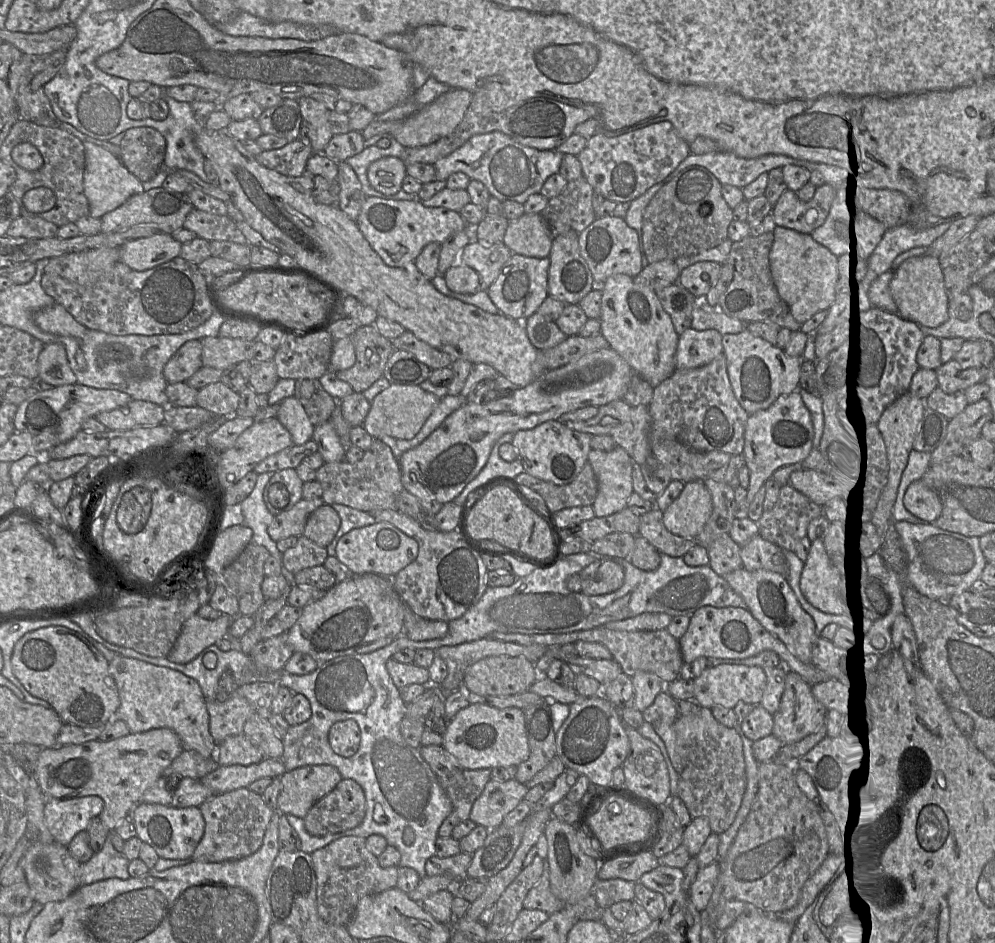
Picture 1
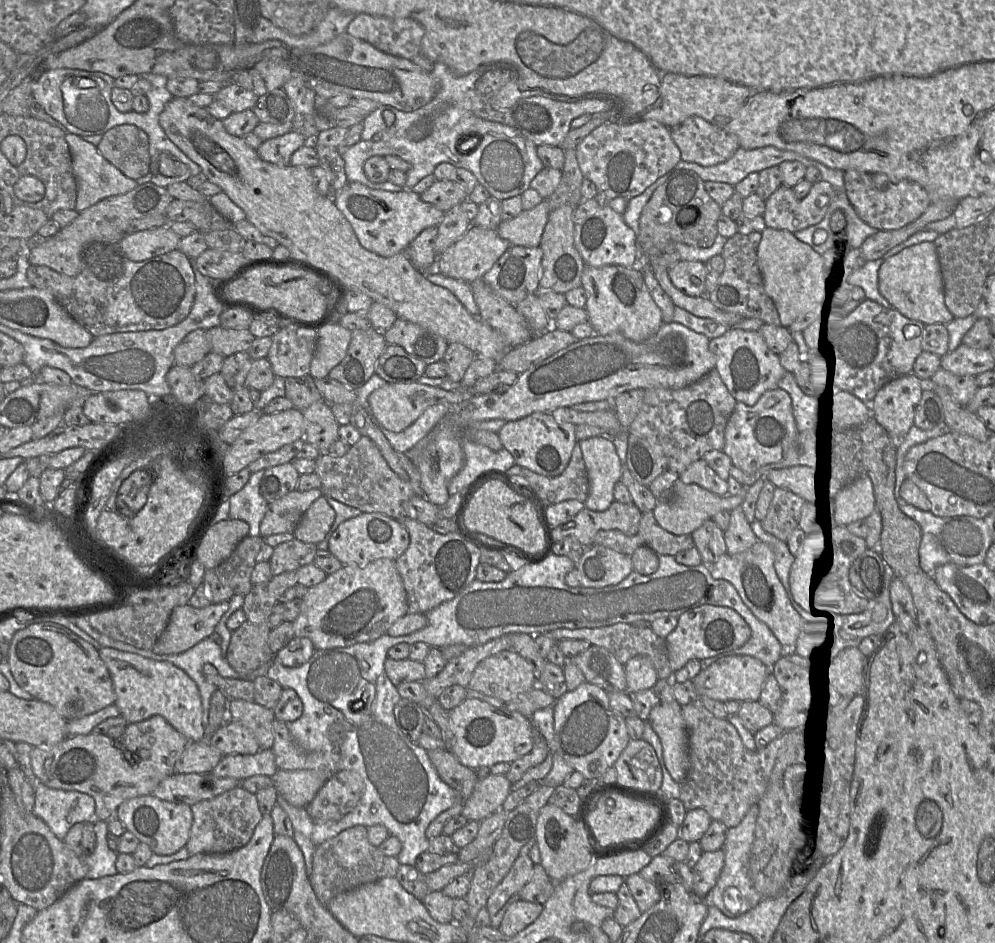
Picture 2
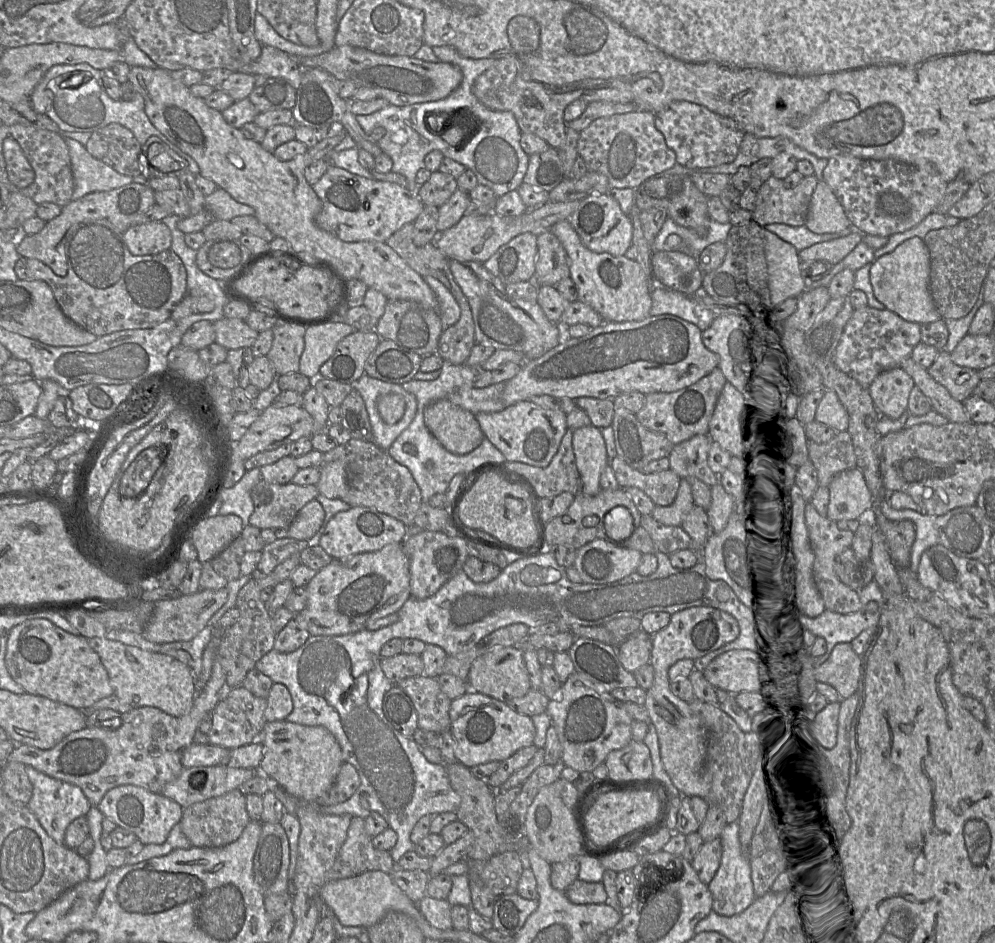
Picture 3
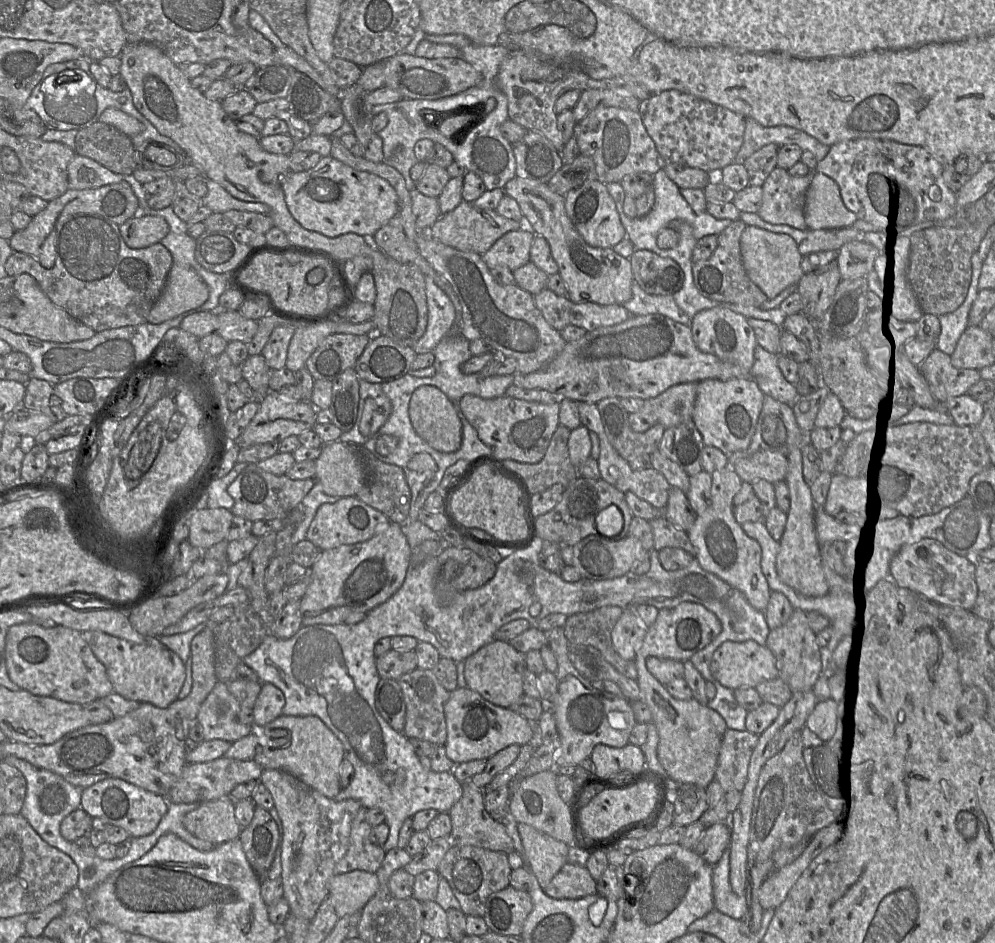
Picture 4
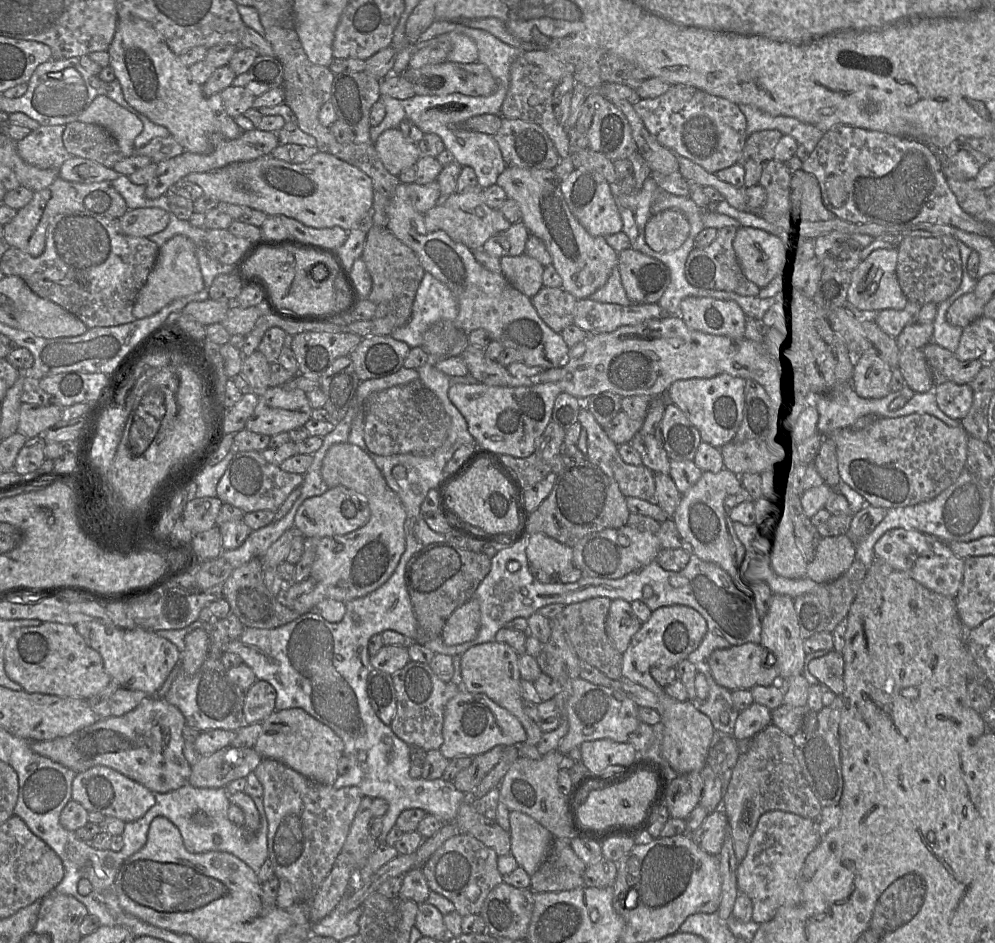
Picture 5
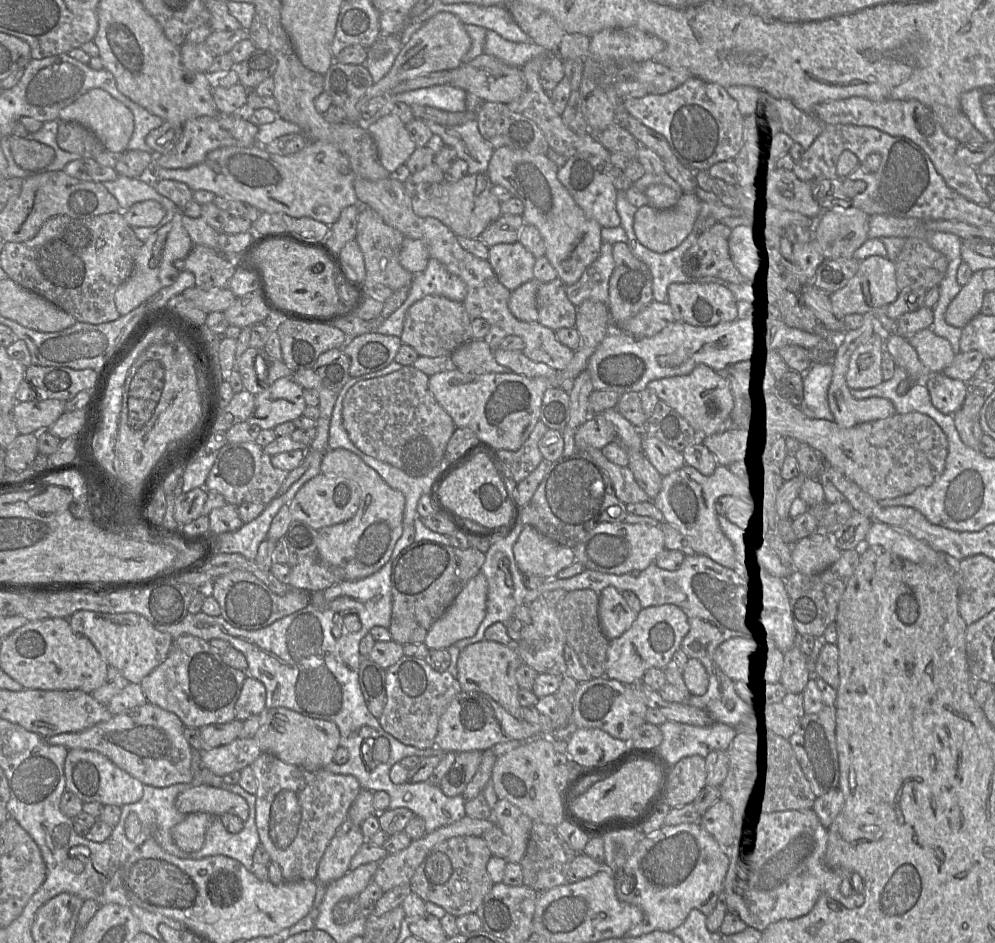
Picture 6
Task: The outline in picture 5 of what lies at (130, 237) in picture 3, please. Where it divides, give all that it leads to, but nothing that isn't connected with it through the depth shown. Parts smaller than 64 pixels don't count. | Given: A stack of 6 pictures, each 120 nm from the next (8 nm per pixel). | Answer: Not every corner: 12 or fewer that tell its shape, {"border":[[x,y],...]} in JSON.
{"border":[[159,207],[127,210],[119,221],[127,235],[163,231],[169,216]]}

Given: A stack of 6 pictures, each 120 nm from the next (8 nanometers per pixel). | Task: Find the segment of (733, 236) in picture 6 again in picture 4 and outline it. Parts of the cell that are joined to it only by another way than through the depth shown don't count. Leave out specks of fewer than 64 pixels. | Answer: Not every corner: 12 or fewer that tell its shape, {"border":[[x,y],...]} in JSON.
{"border":[[747,226],[747,276],[768,299],[803,275],[787,234]]}

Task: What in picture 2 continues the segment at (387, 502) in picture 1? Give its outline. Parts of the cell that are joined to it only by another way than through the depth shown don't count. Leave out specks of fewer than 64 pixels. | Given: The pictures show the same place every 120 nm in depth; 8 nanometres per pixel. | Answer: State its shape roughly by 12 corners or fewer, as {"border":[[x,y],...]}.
{"border":[[362,436],[320,454],[322,495],[403,520],[412,487]]}

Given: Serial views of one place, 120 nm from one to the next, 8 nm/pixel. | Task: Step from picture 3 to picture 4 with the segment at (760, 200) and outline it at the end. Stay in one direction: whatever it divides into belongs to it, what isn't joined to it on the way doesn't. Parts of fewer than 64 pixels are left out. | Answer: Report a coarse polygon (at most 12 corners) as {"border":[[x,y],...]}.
{"border":[[776,166],[762,185],[759,217],[808,229],[806,192],[815,172]]}

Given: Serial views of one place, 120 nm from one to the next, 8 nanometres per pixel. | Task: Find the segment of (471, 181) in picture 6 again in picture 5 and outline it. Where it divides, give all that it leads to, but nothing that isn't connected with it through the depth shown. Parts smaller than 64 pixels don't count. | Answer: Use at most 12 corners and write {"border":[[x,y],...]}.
{"border":[[483,188],[455,192],[424,214],[471,250],[511,223],[483,200]]}

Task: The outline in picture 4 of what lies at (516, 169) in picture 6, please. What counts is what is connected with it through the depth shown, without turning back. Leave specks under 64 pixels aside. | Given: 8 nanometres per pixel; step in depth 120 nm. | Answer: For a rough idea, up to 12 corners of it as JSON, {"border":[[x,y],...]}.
{"border":[[517,176],[503,191],[549,243],[572,303],[623,306],[630,260],[588,245],[563,196]]}

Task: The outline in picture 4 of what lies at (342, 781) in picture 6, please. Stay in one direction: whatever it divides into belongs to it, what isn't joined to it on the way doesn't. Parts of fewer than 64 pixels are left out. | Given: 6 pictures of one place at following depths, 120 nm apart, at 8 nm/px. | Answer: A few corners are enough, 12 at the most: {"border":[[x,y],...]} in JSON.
{"border":[[293,775],[260,780],[282,822],[283,897],[311,921],[361,804]]}

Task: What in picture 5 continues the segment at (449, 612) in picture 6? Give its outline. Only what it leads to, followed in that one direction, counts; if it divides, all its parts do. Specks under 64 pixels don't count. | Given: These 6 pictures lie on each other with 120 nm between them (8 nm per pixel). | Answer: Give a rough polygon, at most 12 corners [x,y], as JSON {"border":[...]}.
{"border":[[472,597],[453,611],[440,637],[449,646],[478,634],[479,602]]}

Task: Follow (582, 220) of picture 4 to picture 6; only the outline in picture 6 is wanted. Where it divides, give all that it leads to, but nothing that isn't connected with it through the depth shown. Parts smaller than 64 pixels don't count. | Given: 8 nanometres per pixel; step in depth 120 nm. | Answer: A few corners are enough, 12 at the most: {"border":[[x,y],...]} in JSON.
{"border":[[566,159],[557,177],[588,218],[620,226],[602,159]]}

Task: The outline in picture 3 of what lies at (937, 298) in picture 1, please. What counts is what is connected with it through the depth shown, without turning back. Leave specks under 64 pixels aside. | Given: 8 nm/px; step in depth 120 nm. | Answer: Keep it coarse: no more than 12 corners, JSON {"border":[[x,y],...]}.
{"border":[[911,237],[871,263],[875,297],[904,320],[942,318],[930,253]]}

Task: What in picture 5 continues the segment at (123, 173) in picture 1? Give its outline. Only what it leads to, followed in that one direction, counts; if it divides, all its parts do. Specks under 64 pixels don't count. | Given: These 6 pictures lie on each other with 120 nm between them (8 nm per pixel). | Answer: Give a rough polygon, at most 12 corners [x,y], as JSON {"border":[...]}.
{"border":[[72,157],[59,176],[90,184],[120,174],[93,160]]}

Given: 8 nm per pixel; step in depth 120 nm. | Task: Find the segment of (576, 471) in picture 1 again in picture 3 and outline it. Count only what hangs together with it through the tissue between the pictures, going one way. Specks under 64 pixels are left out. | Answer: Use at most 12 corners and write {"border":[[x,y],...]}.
{"border":[[529,400],[475,418],[506,461],[550,464],[566,414]]}

